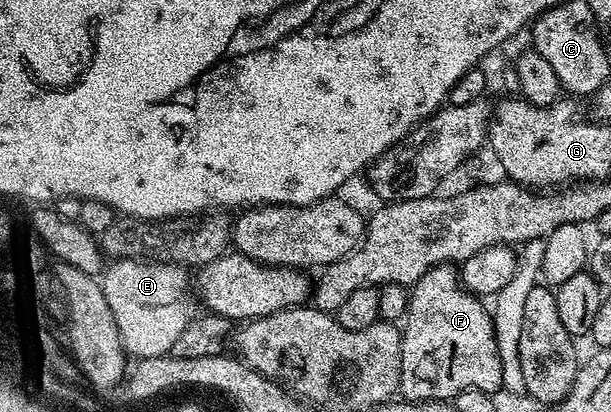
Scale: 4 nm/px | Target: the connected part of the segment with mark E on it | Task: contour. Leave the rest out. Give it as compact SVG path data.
M125 257L112 263L103 271L100 280L103 289L113 294L111 307L125 341L132 344L136 356L141 359L169 355L174 342L185 334L193 321L189 269L152 258Z

